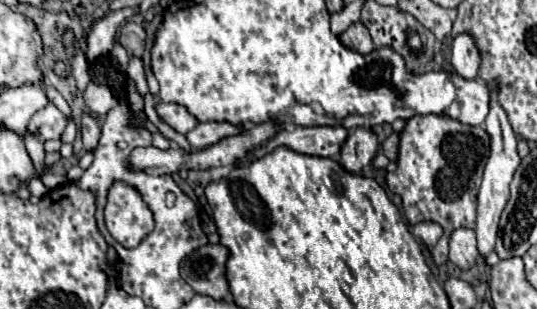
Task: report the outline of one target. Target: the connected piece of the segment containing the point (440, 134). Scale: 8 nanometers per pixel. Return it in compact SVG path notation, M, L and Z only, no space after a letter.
M427 114L427 116L413 116L407 120L401 142L399 142L399 158L397 170L387 174L389 188L403 198L403 210L409 224L417 224L423 220L433 220L443 226L445 234L431 250L435 264L447 262L449 252L449 236L457 228L473 228L477 218L477 190L481 184L481 158L489 156L489 136L481 126L461 124L455 118L441 116L441 114Z

